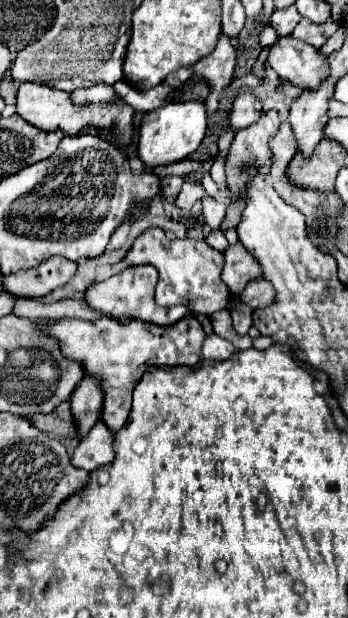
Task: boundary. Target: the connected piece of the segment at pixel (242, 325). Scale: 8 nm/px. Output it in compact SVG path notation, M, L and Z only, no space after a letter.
M240 304L236 310L230 312L232 320L234 320L234 328L238 334L246 334L252 326L252 308L246 304Z

